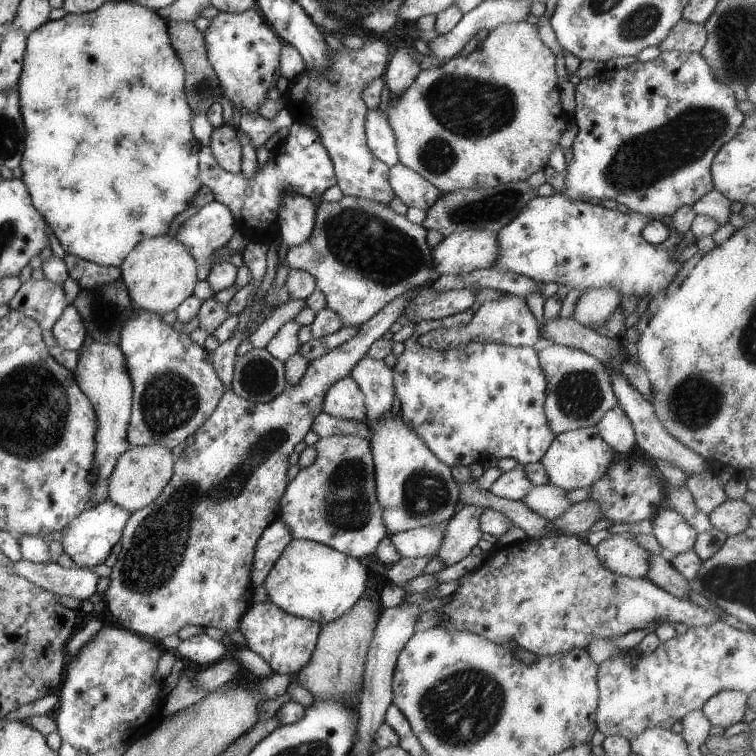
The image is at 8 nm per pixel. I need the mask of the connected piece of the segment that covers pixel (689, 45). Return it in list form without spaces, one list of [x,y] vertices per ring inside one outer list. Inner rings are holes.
[[[681,17],[657,46],[660,51],[697,53],[705,44],[706,36],[707,31],[702,24],[689,22]]]

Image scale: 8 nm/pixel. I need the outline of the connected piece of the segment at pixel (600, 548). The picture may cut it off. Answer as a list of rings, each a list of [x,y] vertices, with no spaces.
[[[611,533],[595,547],[599,562],[612,573],[626,577],[645,577],[649,551],[627,533]]]

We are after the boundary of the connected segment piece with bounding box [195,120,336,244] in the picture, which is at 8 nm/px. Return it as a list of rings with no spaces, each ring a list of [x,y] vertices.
[[[295,120],[288,126],[288,134],[284,139],[279,141],[279,146],[269,152],[263,168],[261,170],[256,169],[255,174],[250,179],[243,178],[240,172],[230,173],[224,171],[217,164],[216,158],[209,146],[201,146],[195,153],[198,158],[199,178],[202,186],[207,186],[211,190],[214,200],[229,209],[235,220],[236,228],[248,237],[249,240],[255,242],[268,244],[269,240],[273,238],[273,234],[278,232],[276,212],[278,202],[283,193],[299,193],[315,202],[318,194],[321,194],[323,190],[329,188],[331,185],[336,184],[333,163],[329,158],[328,152],[321,144],[319,133],[316,133],[316,130],[307,126],[307,124]]]

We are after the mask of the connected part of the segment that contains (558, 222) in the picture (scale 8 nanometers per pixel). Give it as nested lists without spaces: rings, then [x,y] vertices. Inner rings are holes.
[[[561,192],[546,197],[535,196],[526,202],[517,216],[498,230],[498,255],[491,267],[523,275],[541,284],[563,284],[567,288],[575,288],[581,292],[614,288],[620,294],[620,298],[625,294],[633,294],[637,302],[644,296],[651,299],[660,290],[665,291],[666,286],[681,268],[681,265],[675,262],[679,255],[675,246],[683,240],[683,235],[673,229],[663,242],[649,244],[641,236],[641,229],[649,220],[649,217],[635,211],[625,213],[617,209],[606,209],[601,205],[564,197]]]

